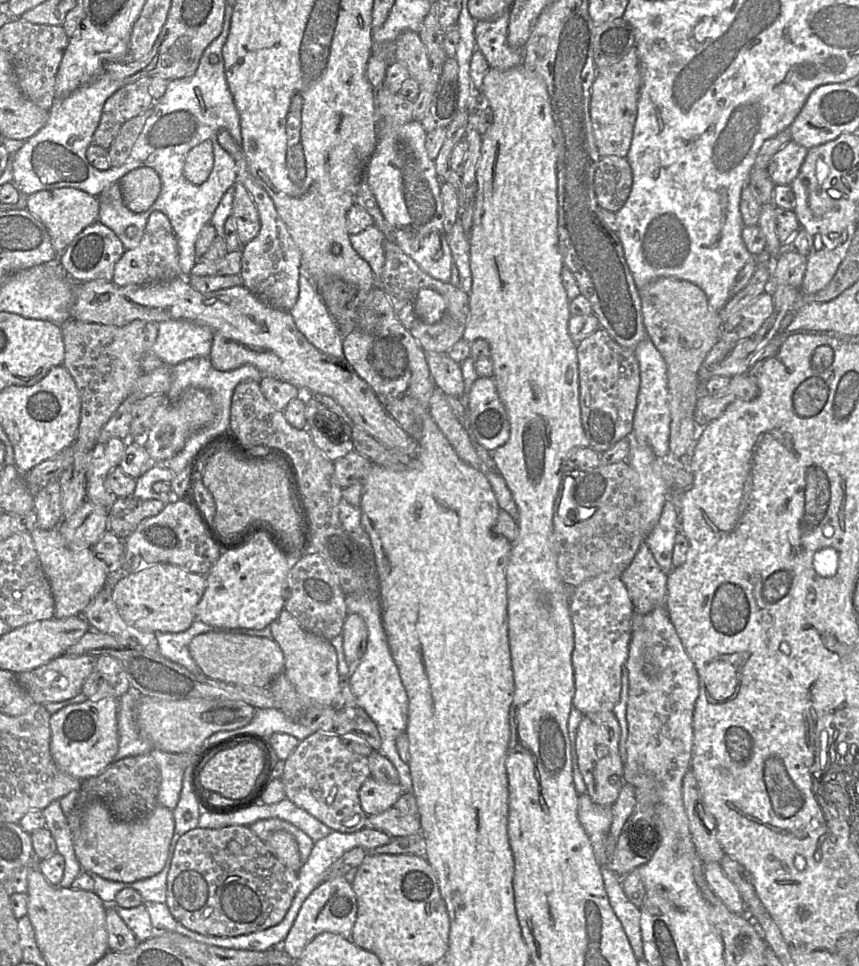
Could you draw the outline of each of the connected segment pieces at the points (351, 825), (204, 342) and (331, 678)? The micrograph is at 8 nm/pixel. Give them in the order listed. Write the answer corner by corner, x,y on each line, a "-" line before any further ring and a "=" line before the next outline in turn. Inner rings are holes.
313,732
299,741
284,761
281,776
286,798
307,811
333,831
352,833
367,826
367,815
359,800
359,790
370,776
367,757
348,750
340,736
=
187,320
160,322
158,336
147,355
156,355
166,366
175,366
185,360
209,357
213,334
206,326
=
286,609
271,623
270,629
272,638
282,649
285,659
284,673
295,691
312,702
333,704
340,692
341,676
338,672
336,650
331,642
303,629

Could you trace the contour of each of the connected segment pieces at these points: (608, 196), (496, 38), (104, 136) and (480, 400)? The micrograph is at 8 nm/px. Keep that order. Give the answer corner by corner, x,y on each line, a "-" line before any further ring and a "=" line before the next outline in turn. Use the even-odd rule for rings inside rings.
600,157
594,190
600,208
616,213
626,203
632,187
632,170
626,157
=
510,9
494,20
476,21
474,27
474,38
476,48
481,51
490,68
507,70
523,62
523,49
512,48
507,42
=
142,77
106,100
94,133
95,144
108,150
124,123
152,107
155,101
149,93
150,82
151,77
=
480,378
469,395
470,424
477,441
488,451
503,446
510,437
510,421
494,378

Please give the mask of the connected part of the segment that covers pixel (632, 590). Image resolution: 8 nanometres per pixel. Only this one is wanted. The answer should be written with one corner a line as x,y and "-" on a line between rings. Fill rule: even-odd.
644,539
634,559
620,575
636,613
645,615
659,606
665,606
667,575

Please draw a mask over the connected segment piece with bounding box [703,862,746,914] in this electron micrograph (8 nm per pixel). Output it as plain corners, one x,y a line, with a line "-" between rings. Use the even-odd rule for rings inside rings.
717,862
704,863
703,871
707,884
726,907
736,914
744,914
746,912
745,903
721,865

